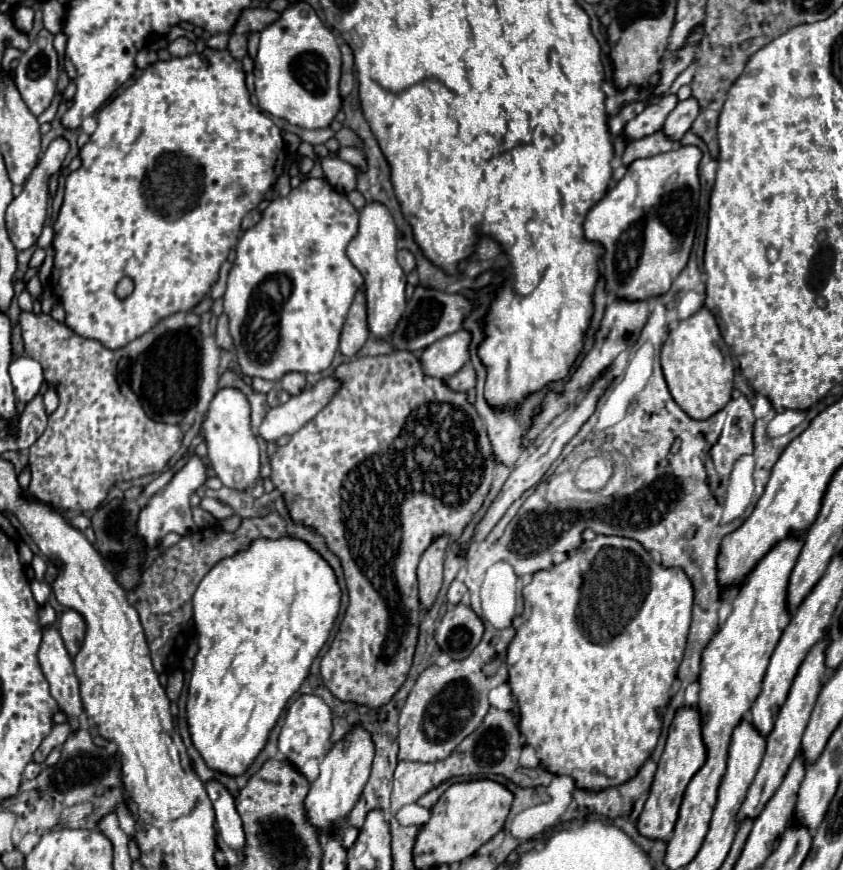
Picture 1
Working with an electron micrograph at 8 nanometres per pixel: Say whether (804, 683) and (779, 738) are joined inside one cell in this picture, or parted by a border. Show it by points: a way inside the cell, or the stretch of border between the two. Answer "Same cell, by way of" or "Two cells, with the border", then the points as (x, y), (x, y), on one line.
Same cell, by way of (778, 737)

